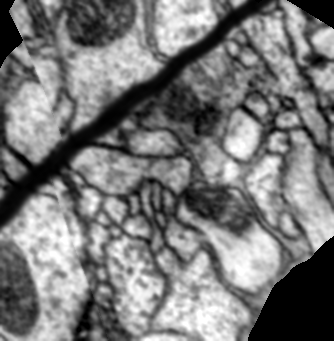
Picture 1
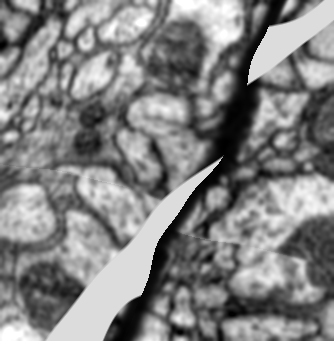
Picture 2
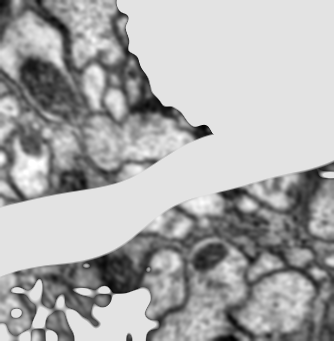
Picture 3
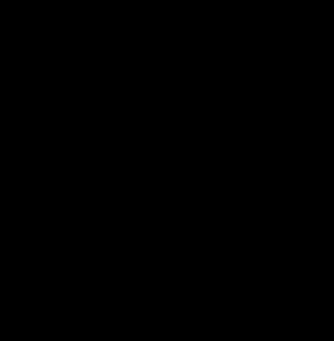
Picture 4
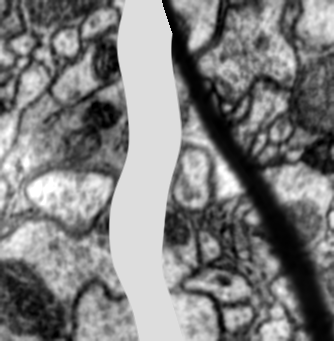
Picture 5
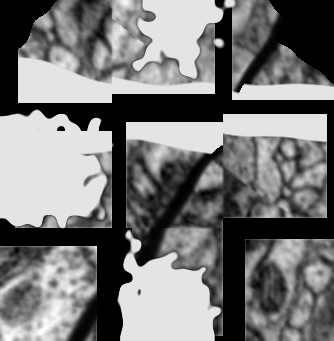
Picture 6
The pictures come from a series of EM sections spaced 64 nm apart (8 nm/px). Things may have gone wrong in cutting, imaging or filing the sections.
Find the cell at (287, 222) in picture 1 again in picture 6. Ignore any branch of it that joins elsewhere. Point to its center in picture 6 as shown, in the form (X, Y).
(290, 340)

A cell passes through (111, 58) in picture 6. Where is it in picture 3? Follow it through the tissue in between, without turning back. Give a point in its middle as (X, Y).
(300, 257)

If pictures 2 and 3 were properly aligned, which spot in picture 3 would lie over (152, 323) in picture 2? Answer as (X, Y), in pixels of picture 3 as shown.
(276, 280)

